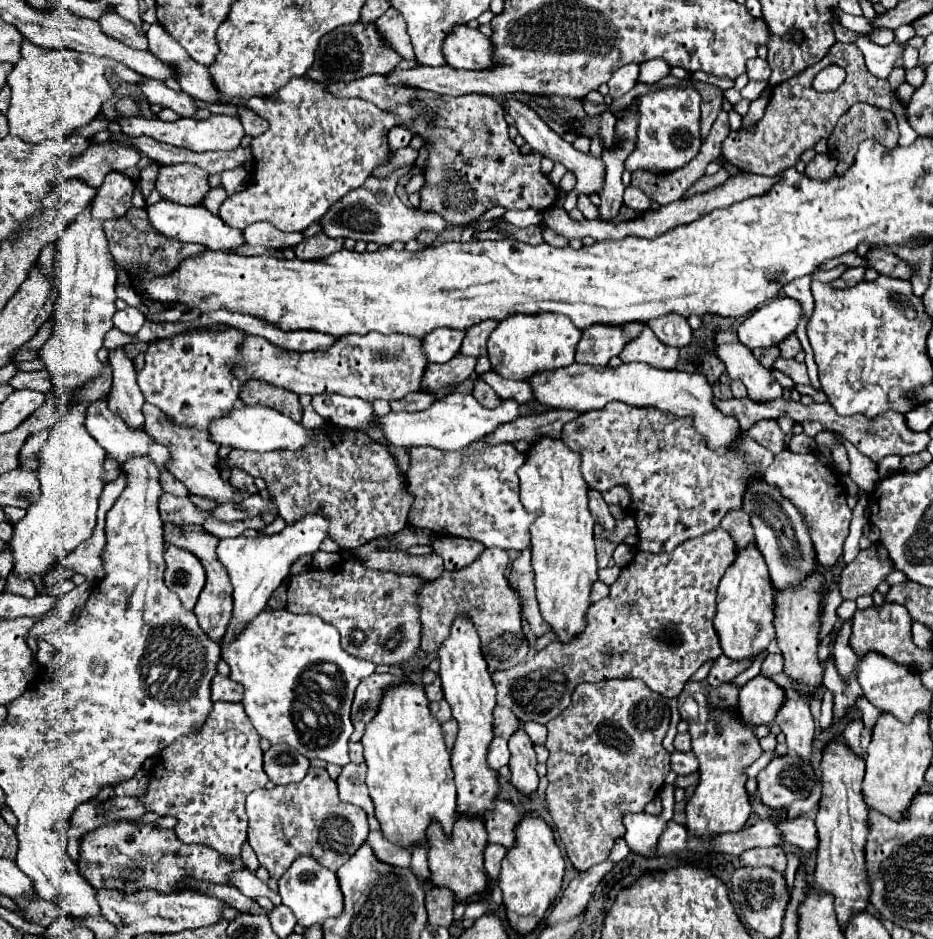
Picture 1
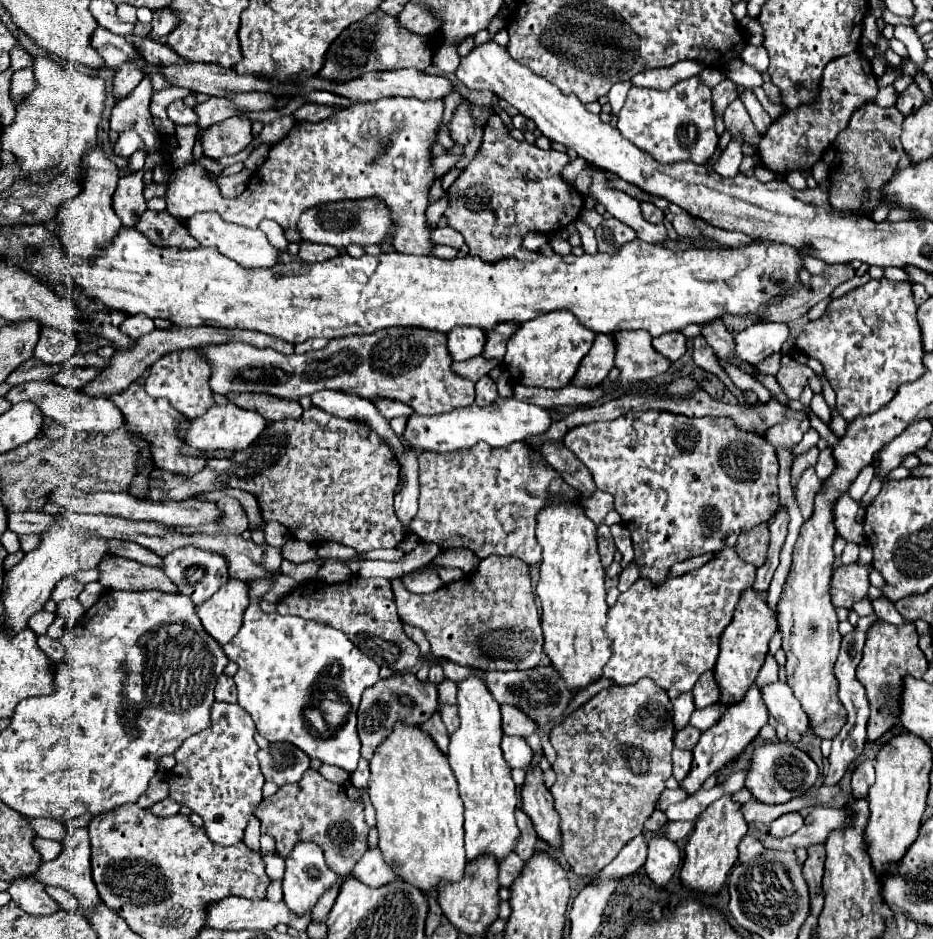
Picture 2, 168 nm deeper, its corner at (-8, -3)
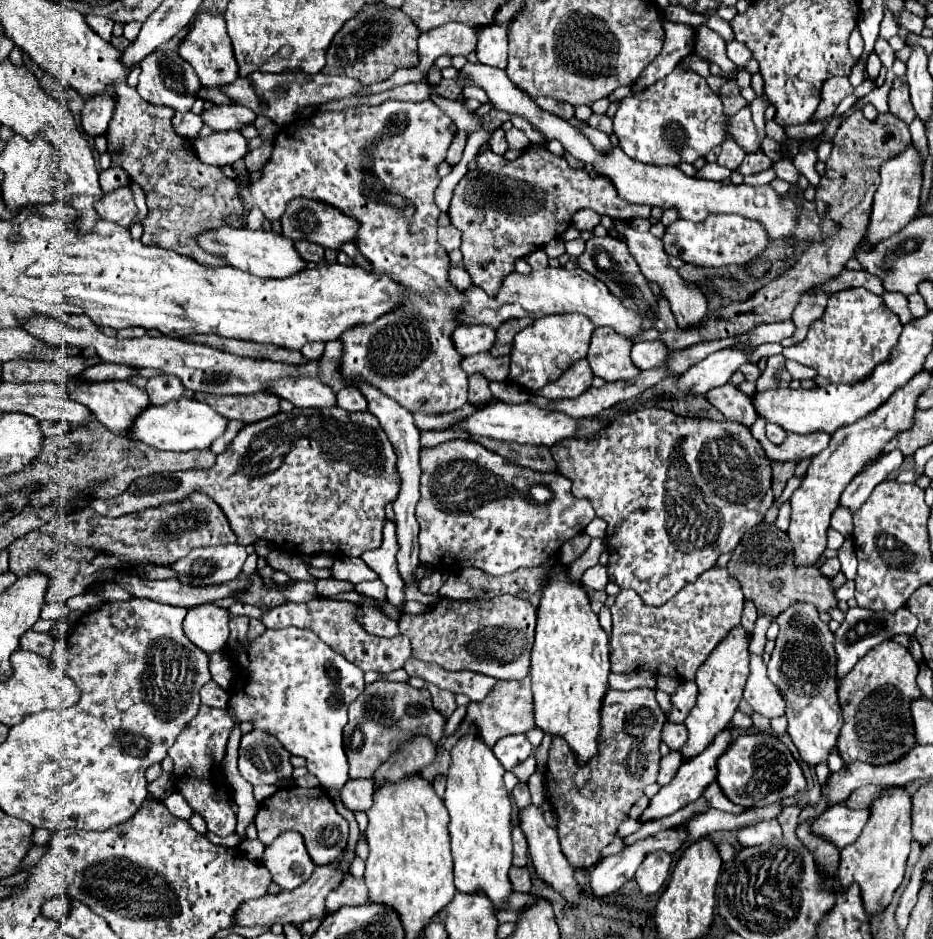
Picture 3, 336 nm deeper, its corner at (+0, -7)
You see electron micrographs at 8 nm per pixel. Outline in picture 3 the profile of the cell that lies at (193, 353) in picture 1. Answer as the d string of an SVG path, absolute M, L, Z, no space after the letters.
M157 375L147 381L145 387L149 401L153 405L165 405L169 401L177 401L185 395L185 387L181 385L181 379L175 375Z

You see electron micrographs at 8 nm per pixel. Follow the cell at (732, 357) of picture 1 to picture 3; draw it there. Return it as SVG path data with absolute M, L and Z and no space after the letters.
M613 219L613 223L615 223L615 229L625 237L625 243L627 243L629 251L633 253L635 261L641 267L641 273L645 277L649 277L649 281L661 285L661 289L663 289L663 293L665 293L665 297L667 297L667 301L671 305L671 311L673 311L679 327L681 329L691 329L693 325L701 325L701 321L705 321L705 317L707 317L707 299L701 293L697 293L697 289L691 283L685 283L679 277L679 273L669 265L667 253L663 249L663 241L657 239L655 235L651 235L651 233L639 233L639 231L635 231L627 221Z

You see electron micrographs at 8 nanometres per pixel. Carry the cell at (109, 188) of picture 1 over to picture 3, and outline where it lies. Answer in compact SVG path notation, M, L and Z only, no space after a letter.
M119 187L113 193L103 195L103 199L95 203L95 211L101 219L113 221L121 227L131 227L133 219L137 217L137 207L129 187Z

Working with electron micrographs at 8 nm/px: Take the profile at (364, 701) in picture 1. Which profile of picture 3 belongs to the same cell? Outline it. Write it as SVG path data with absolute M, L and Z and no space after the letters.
M379 679L365 687L365 691L349 705L349 723L343 729L345 753L349 759L349 777L367 777L389 759L399 743L411 739L415 733L425 733L433 743L443 733L445 719L431 705L431 693L427 689L415 689L409 683L393 683Z

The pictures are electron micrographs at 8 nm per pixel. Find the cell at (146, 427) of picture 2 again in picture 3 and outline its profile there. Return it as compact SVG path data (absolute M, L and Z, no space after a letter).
M69 377L63 383L65 391L69 393L69 397L73 401L79 401L81 405L89 407L91 413L95 415L97 421L101 421L107 429L111 429L113 433L125 437L125 429L129 429L129 425L133 423L133 417L137 417L137 413L141 413L141 409L149 407L149 397L143 389L135 387L129 381L105 381L105 383L85 383L77 377Z

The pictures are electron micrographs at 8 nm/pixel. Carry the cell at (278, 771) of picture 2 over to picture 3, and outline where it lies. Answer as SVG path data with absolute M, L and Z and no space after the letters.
M251 731L241 737L239 773L251 785L279 785L293 777L291 753L275 737L263 731Z

